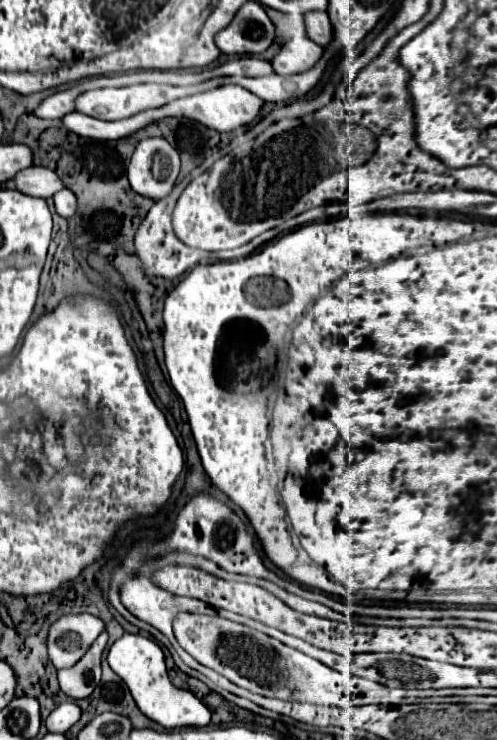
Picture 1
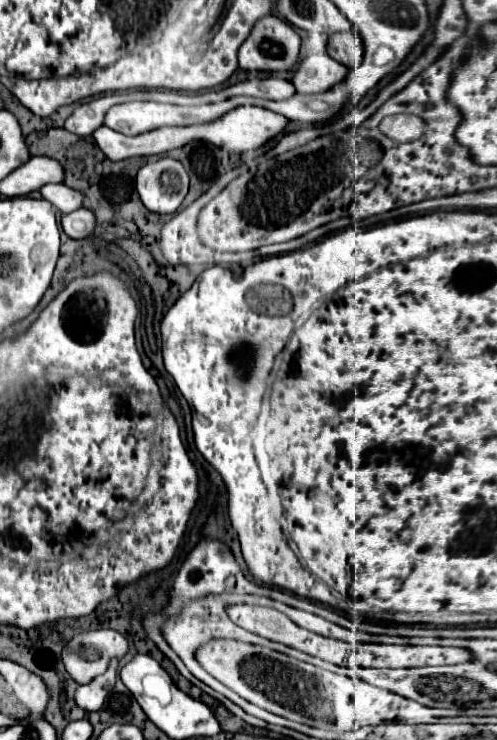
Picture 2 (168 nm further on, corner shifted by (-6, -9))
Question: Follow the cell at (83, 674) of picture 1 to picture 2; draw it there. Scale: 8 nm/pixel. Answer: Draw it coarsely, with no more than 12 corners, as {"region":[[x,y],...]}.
{"region":[[117,665],[79,685],[75,701],[85,711],[99,711],[115,687]]}

